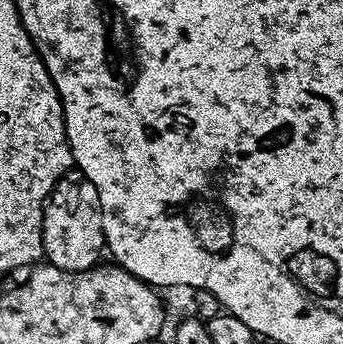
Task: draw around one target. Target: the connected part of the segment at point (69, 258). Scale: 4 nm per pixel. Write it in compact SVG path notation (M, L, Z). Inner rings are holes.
M71 169L53 187L43 206L42 252L49 264L61 270L77 271L93 268L105 248L103 215L99 193L88 178L77 169Z

